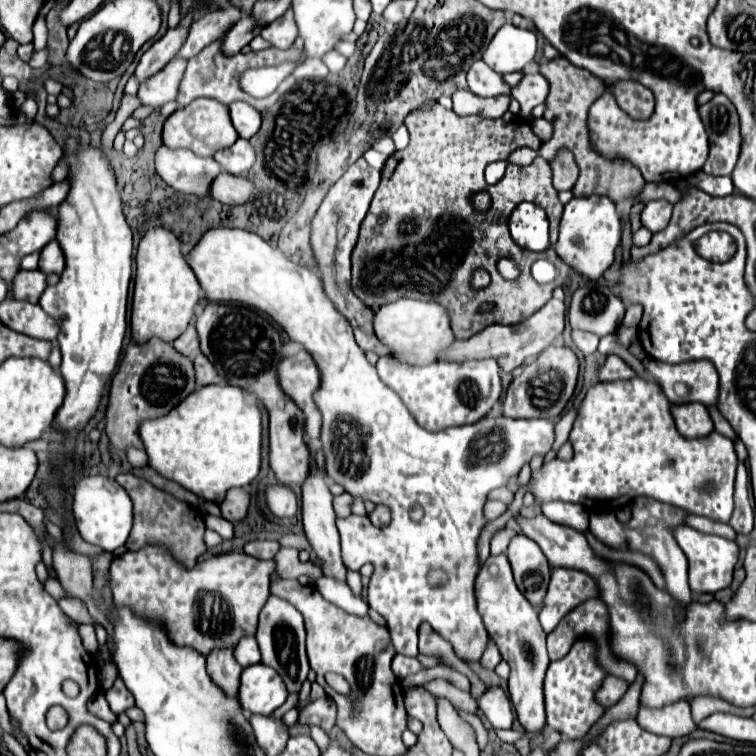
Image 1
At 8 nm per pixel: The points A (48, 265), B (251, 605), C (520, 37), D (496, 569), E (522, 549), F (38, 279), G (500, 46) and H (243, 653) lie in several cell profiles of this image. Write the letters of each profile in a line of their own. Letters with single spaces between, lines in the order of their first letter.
A
B
C G
D
E
F
H

